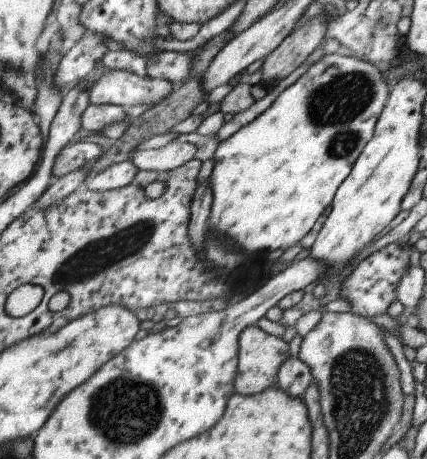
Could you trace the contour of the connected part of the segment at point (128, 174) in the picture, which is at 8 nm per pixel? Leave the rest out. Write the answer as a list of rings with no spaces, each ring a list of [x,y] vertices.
[[[132,160],[113,163],[113,166],[99,172],[99,174],[90,174],[86,178],[83,188],[92,191],[115,190],[116,188],[125,188],[133,182],[133,178],[137,176],[139,169]]]

